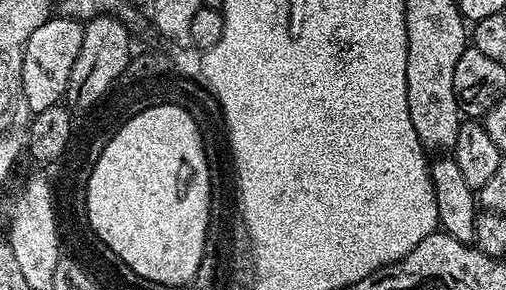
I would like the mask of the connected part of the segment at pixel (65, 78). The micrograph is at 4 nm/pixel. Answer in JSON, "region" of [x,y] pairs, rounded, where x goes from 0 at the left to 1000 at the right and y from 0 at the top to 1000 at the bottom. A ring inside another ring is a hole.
{"region":[[[107,55],[61,110],[45,179],[42,272],[45,331],[53,331],[53,359],[67,397],[126,341],[128,307],[140,276],[140,234],[148,234],[148,193],[156,193],[156,162],[164,155],[166,107],[162,79]]]}

